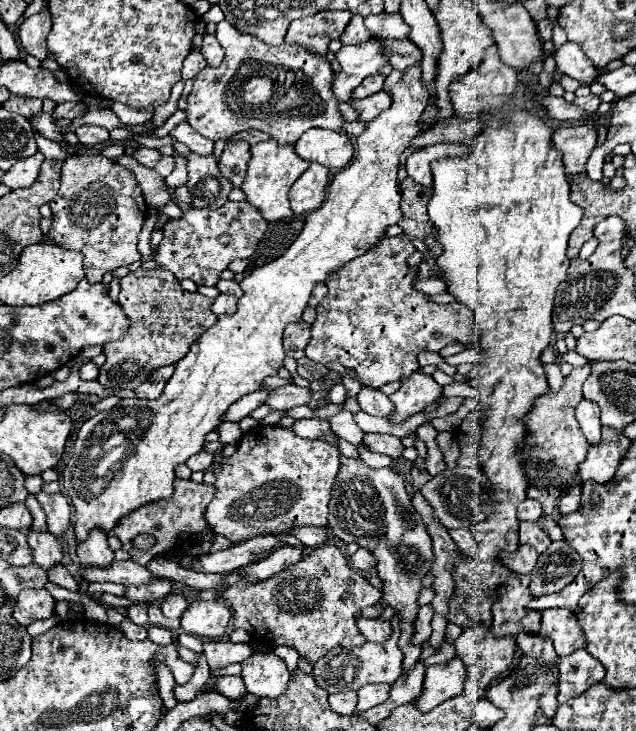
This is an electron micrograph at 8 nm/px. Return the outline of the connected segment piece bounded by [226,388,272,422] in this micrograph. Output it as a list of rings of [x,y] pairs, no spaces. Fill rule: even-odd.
[[[260,388],[256,392],[250,392],[248,396],[242,396],[240,400],[236,400],[230,408],[230,412],[226,414],[226,420],[232,422],[240,422],[244,416],[248,416],[252,410],[256,410],[258,406],[262,406],[266,402],[266,398],[272,394],[270,388]]]

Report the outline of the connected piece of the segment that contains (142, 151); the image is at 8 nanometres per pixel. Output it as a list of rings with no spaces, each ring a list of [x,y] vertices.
[[[140,146],[140,148],[136,150],[134,158],[136,158],[140,164],[152,168],[152,166],[156,166],[156,162],[162,158],[162,154],[160,154],[158,150],[154,150],[154,148],[144,148],[144,146]]]

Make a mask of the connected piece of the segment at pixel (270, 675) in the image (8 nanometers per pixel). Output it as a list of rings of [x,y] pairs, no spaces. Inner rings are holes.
[[[254,654],[242,662],[242,680],[250,694],[260,698],[278,698],[288,690],[290,672],[278,656]]]

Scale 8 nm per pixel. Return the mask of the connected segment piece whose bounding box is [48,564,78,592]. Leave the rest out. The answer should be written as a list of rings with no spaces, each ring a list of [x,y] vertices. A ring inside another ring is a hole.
[[[54,564],[54,566],[48,570],[48,578],[50,578],[50,582],[54,582],[54,584],[58,584],[58,586],[62,586],[62,588],[68,588],[68,590],[72,590],[72,592],[78,590],[76,580],[70,576],[70,572],[68,572],[62,564]]]

